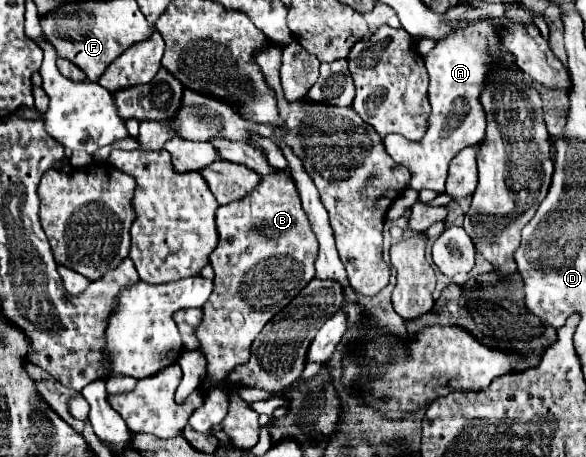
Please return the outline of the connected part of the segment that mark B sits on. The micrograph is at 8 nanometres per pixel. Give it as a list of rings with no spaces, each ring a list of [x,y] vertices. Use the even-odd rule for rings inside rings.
[[[287,175],[263,177],[259,187],[251,195],[219,207],[217,233],[219,243],[209,257],[209,263],[215,271],[215,289],[209,301],[203,305],[203,321],[197,329],[197,339],[201,343],[201,353],[207,359],[209,377],[213,381],[223,381],[237,365],[249,361],[249,347],[257,333],[263,329],[263,325],[285,305],[289,305],[315,277],[313,263],[317,259],[319,243],[301,207],[297,187]]]

